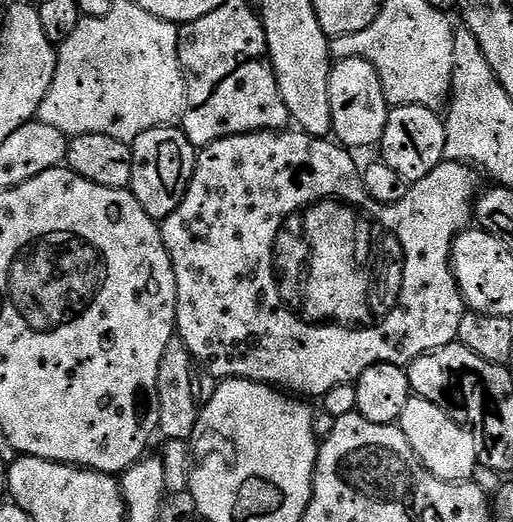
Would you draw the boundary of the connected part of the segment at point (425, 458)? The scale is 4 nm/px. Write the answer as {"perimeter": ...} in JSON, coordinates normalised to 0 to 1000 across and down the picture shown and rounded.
{"perimeter":[[[805,757],[797,761],[791,780],[784,780],[776,812],[791,841],[799,841],[799,856],[807,856],[815,879],[854,918],[918,921],[926,916],[932,885],[924,833],[877,795],[869,795],[862,780]]]}

